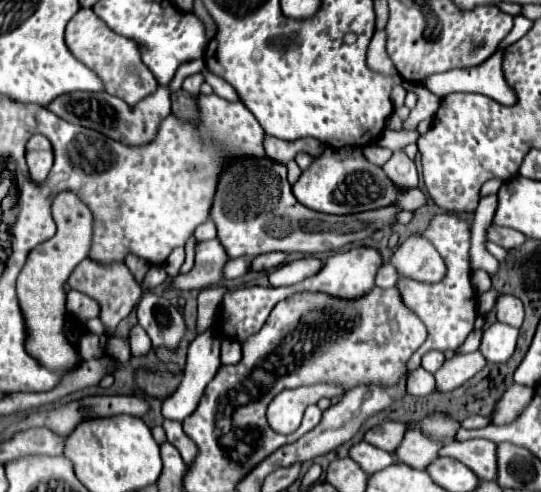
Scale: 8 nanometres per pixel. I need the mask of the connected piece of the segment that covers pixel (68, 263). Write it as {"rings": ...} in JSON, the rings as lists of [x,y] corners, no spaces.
{"rings":[[[61,192],[51,202],[51,214],[57,224],[57,234],[31,250],[27,264],[23,266],[17,278],[17,296],[27,320],[29,342],[27,350],[45,366],[59,368],[69,366],[75,360],[73,346],[63,336],[63,320],[65,320],[65,300],[67,300],[67,278],[73,268],[89,256],[93,242],[93,214],[81,202],[81,198],[73,192]]]}

